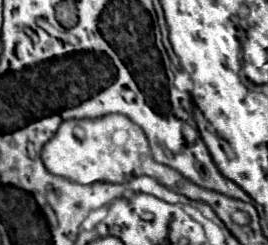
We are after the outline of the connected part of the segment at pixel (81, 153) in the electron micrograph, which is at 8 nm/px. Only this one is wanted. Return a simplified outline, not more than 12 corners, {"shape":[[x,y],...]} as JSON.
{"shape":[[122,114],[66,120],[42,150],[50,174],[78,184],[150,176],[218,208],[150,156]]}

